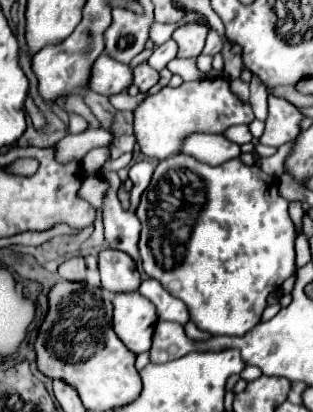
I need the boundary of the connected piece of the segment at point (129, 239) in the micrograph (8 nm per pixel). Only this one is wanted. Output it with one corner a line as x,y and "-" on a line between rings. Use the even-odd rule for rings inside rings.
102,173
100,179
108,183
108,191
104,195
104,205
102,205
106,245
128,253
132,259
140,259
140,255
138,255
140,221
136,215
126,213
120,207
118,187
122,185
122,181
116,173

